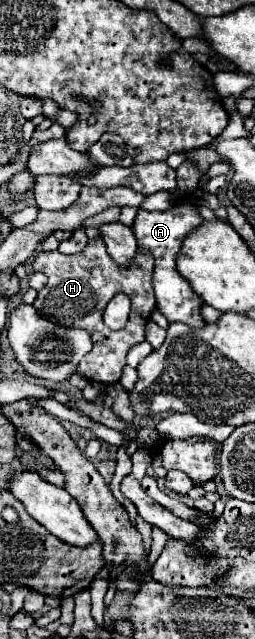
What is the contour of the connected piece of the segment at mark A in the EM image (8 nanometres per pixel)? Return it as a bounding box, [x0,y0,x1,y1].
[132,200,204,328]

